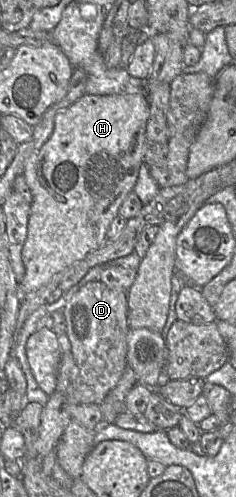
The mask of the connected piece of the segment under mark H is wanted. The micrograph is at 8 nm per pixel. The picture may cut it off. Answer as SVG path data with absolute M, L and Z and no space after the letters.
M144 91L132 94L84 94L55 115L54 129L43 146L25 161L23 176L33 196L27 237L22 248L25 275L19 283L21 296L38 290L58 273L100 248L106 232L118 216L126 196L133 191L144 163L146 126L150 105Z

